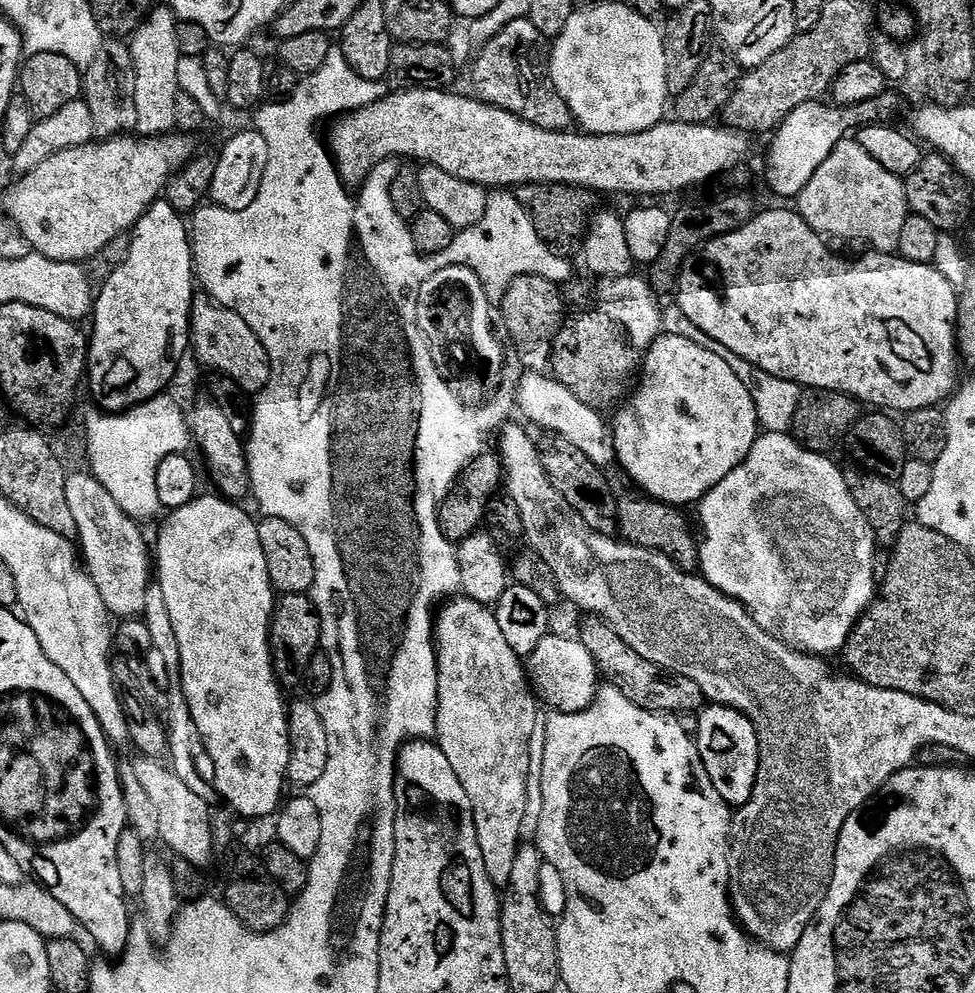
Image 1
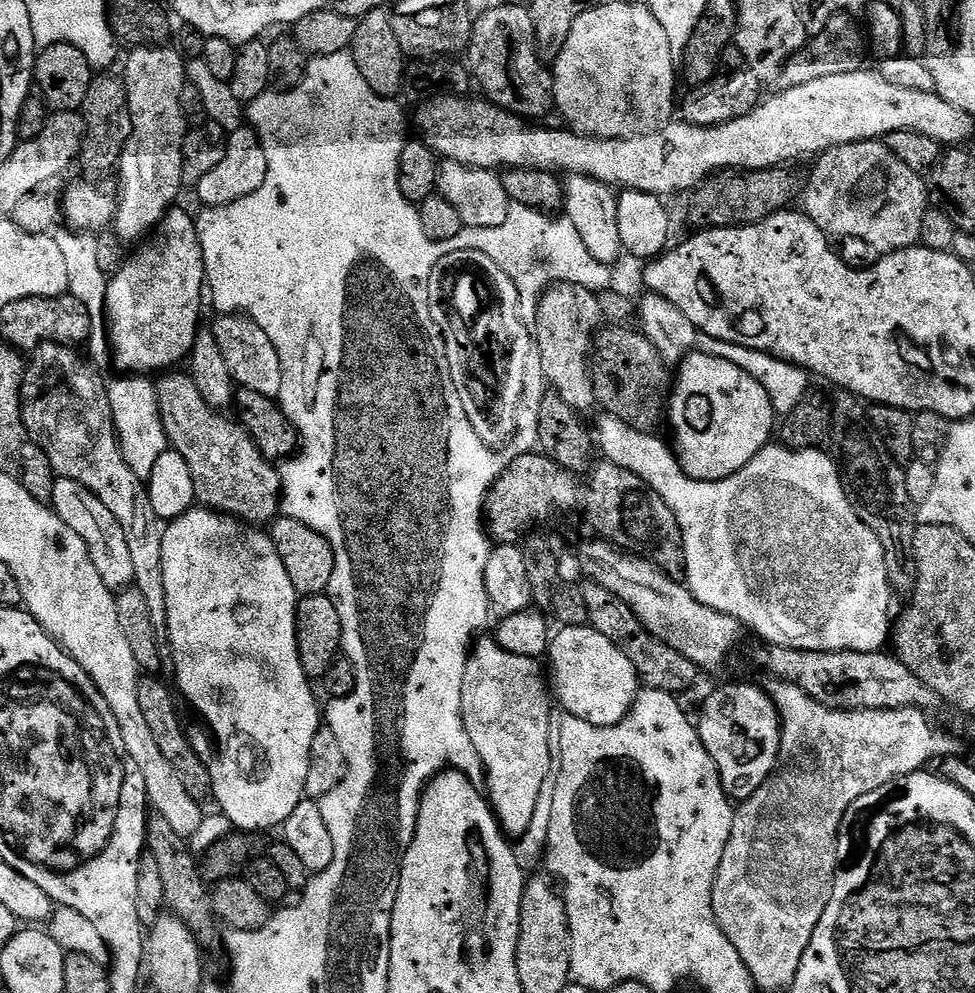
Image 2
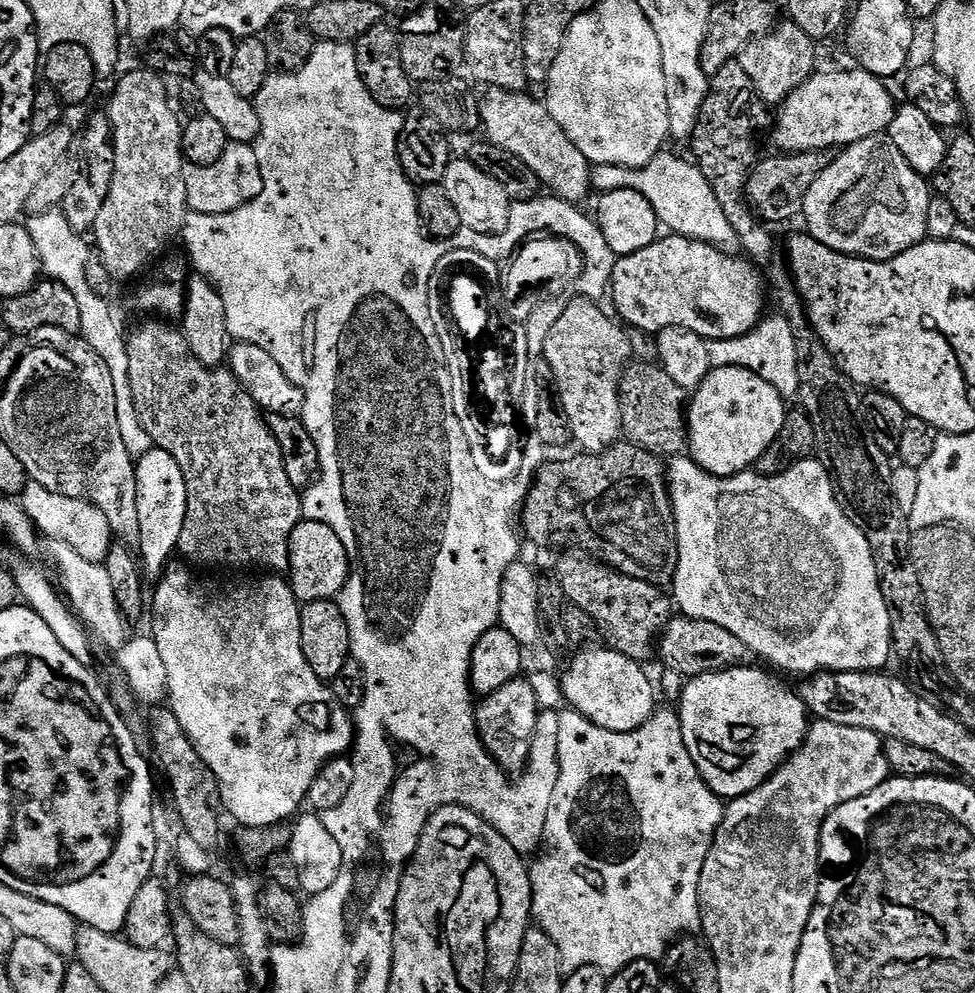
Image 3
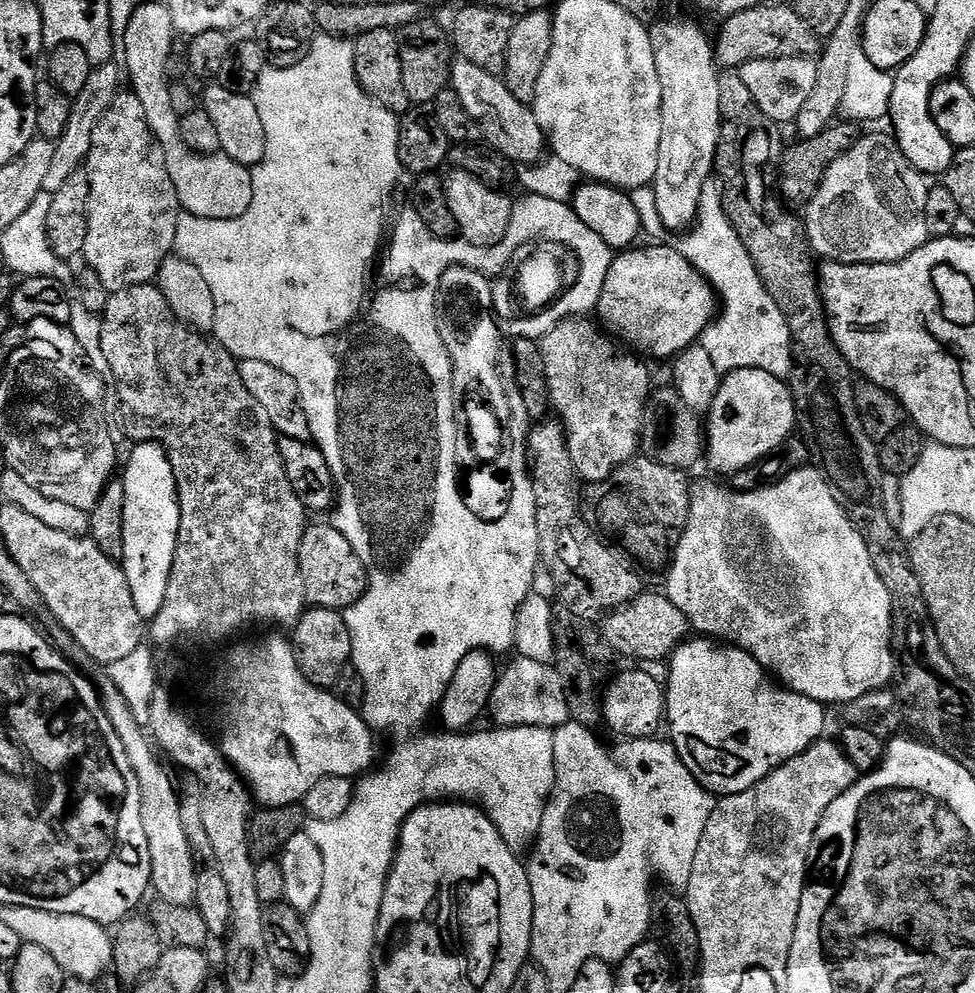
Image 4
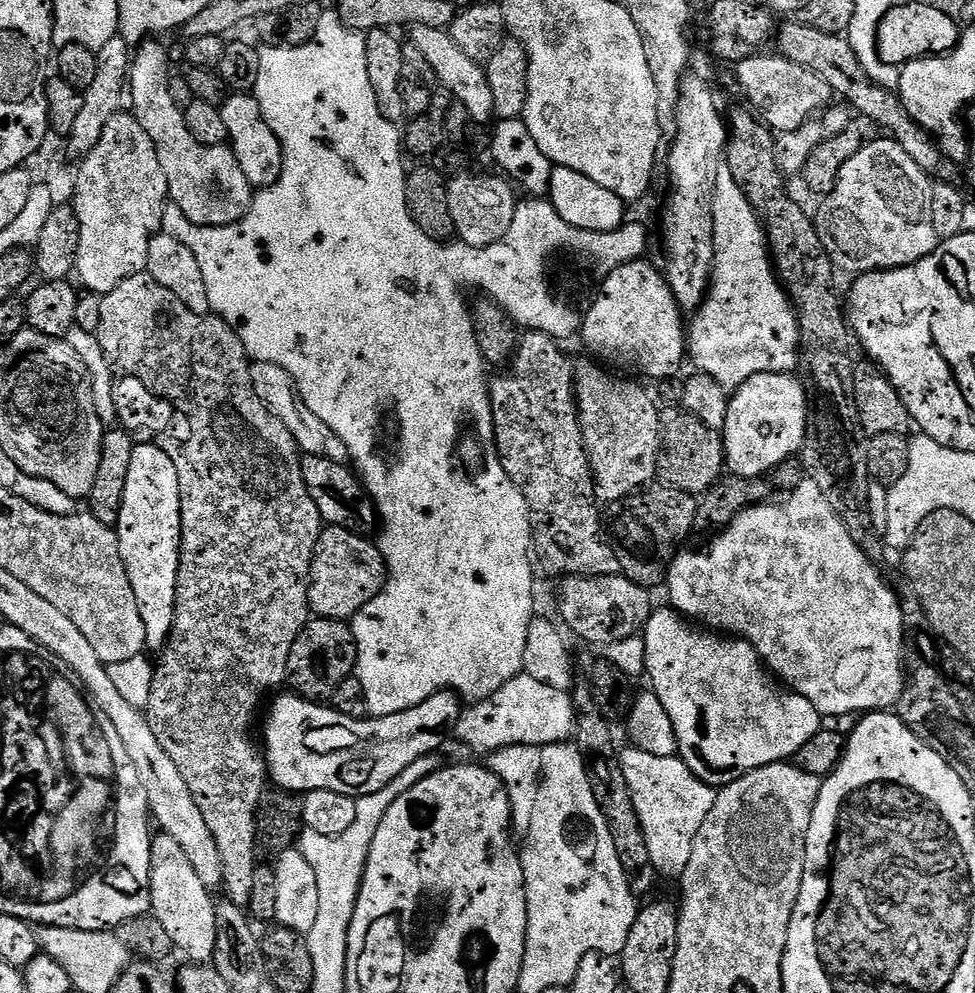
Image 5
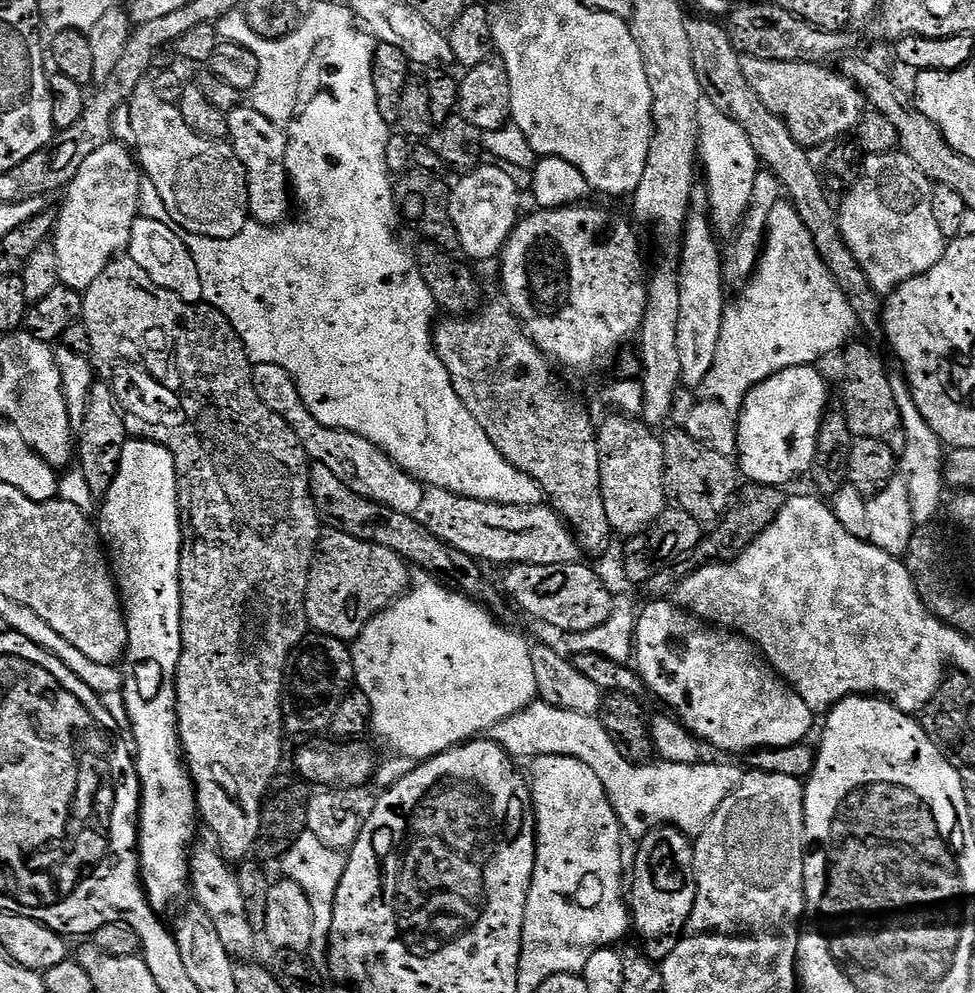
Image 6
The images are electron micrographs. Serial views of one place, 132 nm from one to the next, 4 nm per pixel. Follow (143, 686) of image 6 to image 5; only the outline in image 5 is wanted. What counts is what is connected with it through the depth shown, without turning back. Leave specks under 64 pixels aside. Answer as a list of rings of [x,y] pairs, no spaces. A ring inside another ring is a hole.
[[[136,444],[134,455],[130,457],[130,471],[126,473],[126,494],[122,494],[122,510],[114,527],[130,586],[134,586],[134,598],[138,598],[142,626],[146,626],[146,645],[149,649],[159,650],[172,633],[176,613],[176,579],[180,565],[180,491],[178,470],[174,470],[174,462],[170,462],[168,455],[158,450],[158,446]]]

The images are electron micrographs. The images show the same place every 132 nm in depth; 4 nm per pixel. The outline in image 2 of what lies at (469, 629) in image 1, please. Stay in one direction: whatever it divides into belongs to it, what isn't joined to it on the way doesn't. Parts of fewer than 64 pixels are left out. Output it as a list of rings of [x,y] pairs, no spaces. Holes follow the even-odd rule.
[[[495,638],[479,640],[471,649],[462,678],[464,729],[484,764],[486,796],[500,827],[509,837],[520,838],[530,830],[538,796],[554,768],[554,751],[550,748],[550,714],[554,704],[551,699],[544,700],[540,693],[540,684],[536,681],[537,661],[531,655],[507,652]]]

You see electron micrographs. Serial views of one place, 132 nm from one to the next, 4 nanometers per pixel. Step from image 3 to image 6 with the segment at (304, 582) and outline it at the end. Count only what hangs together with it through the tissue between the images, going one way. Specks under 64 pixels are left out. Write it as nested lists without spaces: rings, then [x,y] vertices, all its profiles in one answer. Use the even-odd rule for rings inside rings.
[[[328,530],[316,545],[316,559],[312,562],[310,578],[306,586],[306,618],[313,633],[338,638],[345,642],[356,640],[382,609],[400,599],[410,587],[409,565],[394,550],[370,542],[362,542],[345,532]]]

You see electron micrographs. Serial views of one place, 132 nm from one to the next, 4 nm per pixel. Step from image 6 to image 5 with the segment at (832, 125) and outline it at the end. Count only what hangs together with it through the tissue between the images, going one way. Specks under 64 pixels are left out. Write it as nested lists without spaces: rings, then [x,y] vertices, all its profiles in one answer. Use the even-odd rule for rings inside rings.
[[[768,54],[754,55],[735,65],[736,80],[740,83],[745,98],[749,100],[747,103],[751,111],[755,112],[773,133],[798,130],[798,126],[813,119],[829,103],[830,90],[826,82],[822,82],[818,74],[806,70],[806,66],[798,66],[798,62],[790,62],[779,54],[764,55]]]

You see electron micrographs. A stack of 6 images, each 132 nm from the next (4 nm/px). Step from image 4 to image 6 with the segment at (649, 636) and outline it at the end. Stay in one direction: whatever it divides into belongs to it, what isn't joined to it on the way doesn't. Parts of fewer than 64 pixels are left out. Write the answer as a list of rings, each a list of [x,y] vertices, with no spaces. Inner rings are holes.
[[[585,562],[534,566],[513,564],[504,576],[504,588],[512,600],[528,616],[557,628],[560,634],[594,630],[612,614],[614,592],[604,585],[604,580]]]

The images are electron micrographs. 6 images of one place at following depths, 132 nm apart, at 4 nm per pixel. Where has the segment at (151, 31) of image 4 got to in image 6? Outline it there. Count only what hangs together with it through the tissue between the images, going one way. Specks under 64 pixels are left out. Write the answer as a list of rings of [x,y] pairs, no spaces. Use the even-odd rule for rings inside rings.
[[[145,78],[134,90],[127,105],[128,124],[132,127],[132,136],[136,139],[134,155],[142,169],[143,175],[158,190],[158,198],[166,202],[166,210],[170,210],[172,224],[177,229],[198,234],[215,240],[234,238],[250,222],[248,210],[248,183],[246,170],[242,162],[238,162],[238,154],[231,143],[223,140],[207,140],[198,135],[190,126],[186,126],[186,118],[182,118],[179,107],[162,102],[158,98],[158,90],[154,90],[151,79]]]

